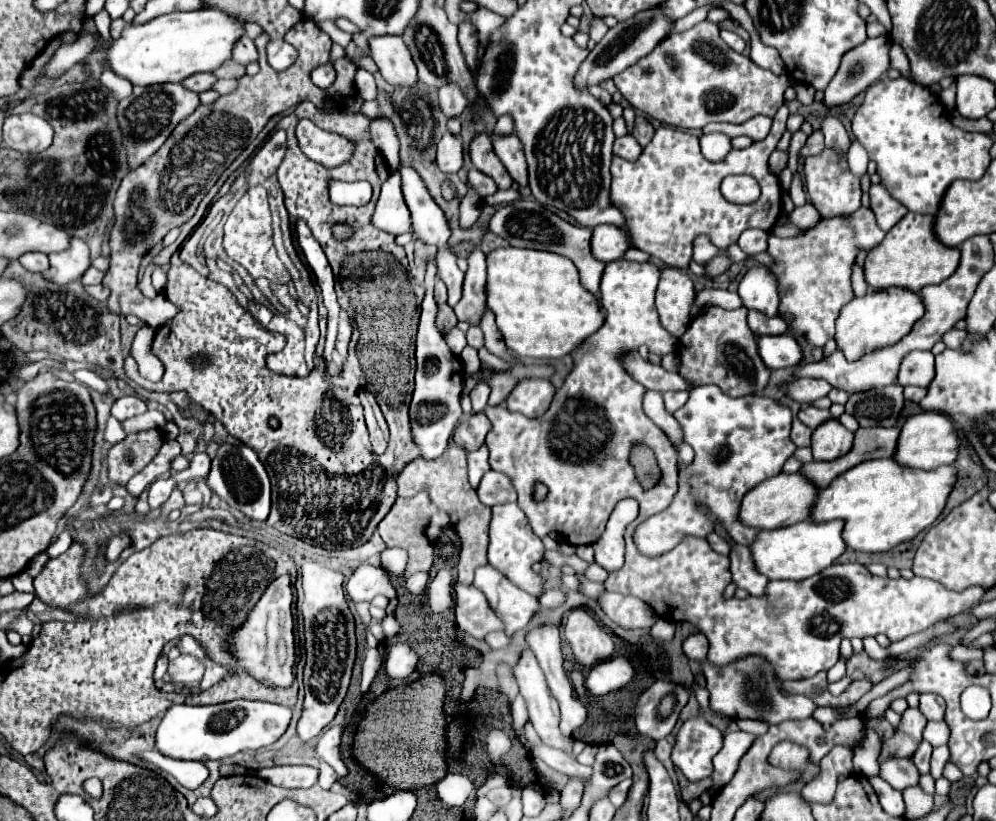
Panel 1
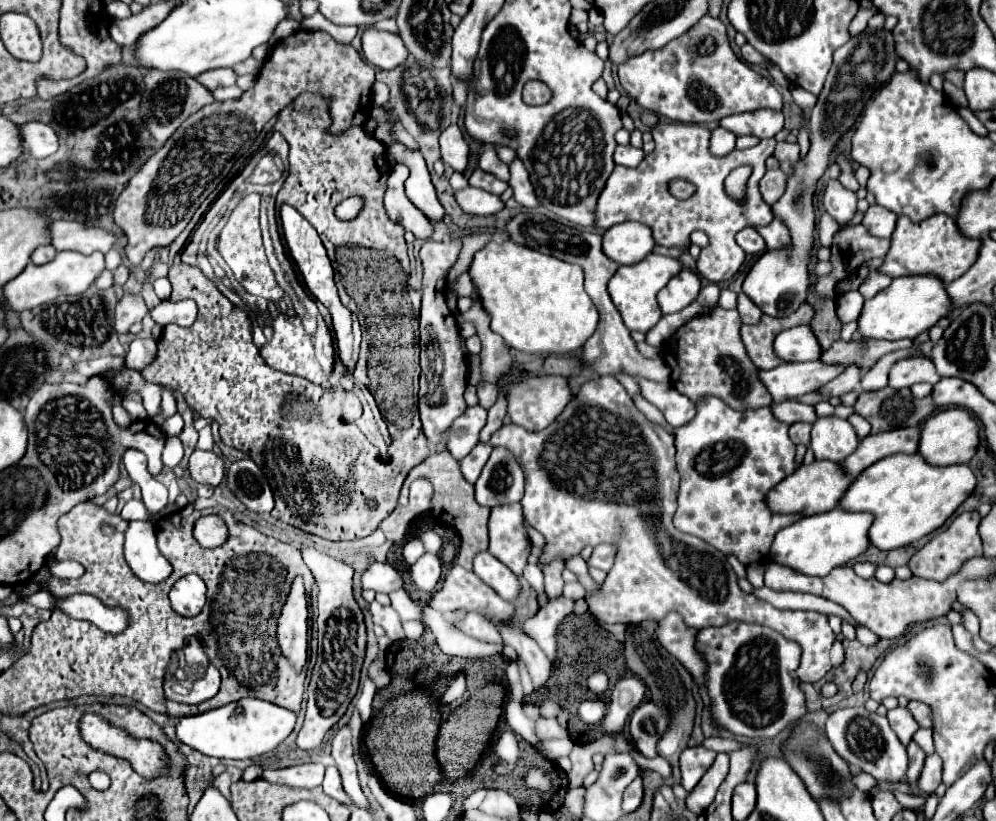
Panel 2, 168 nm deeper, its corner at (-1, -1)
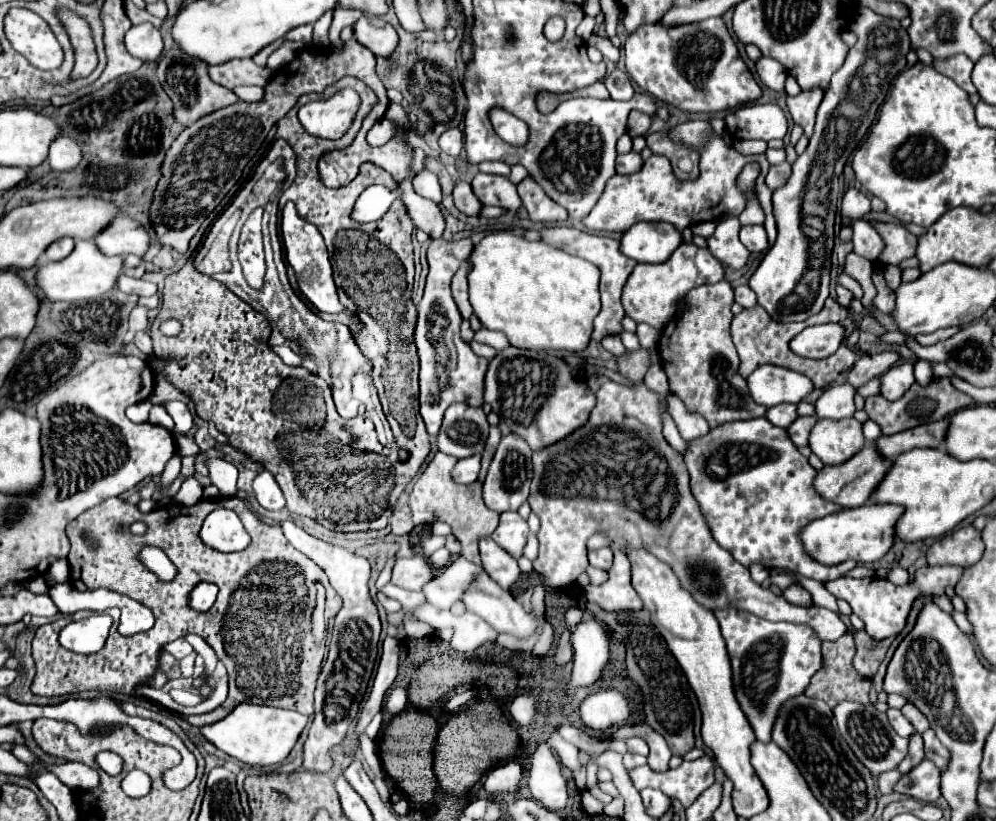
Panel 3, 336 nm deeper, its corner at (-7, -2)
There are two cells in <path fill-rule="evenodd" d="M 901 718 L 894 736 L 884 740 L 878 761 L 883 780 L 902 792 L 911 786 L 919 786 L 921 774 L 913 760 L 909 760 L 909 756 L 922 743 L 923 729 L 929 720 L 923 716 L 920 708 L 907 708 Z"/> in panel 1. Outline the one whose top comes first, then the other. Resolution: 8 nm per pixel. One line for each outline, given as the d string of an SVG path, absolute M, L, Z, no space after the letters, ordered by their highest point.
M907 708L901 718L894 736L883 742L878 758L880 765L884 765L889 758L909 758L923 741L923 729L929 720L923 716L920 708Z
M889 758L881 765L880 770L883 780L897 791L902 792L911 786L919 786L921 774L909 758Z

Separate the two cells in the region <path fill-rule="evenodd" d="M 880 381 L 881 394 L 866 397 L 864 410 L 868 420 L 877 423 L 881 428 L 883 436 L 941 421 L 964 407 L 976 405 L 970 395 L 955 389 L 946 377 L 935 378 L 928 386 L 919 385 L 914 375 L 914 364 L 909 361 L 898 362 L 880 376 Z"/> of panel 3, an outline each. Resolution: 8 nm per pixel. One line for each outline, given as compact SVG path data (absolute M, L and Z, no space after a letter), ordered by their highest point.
M909 361L898 362L880 376L880 381L881 395L884 395L885 399L900 399L916 383L914 364Z
M946 377L935 378L928 386L919 385L917 382L903 394L900 399L885 399L884 395L878 394L865 398L864 410L868 415L868 420L877 423L881 428L883 436L893 435L901 431L920 427L927 423L941 421L949 418L964 407L976 405L976 402L970 395L961 393L953 387Z

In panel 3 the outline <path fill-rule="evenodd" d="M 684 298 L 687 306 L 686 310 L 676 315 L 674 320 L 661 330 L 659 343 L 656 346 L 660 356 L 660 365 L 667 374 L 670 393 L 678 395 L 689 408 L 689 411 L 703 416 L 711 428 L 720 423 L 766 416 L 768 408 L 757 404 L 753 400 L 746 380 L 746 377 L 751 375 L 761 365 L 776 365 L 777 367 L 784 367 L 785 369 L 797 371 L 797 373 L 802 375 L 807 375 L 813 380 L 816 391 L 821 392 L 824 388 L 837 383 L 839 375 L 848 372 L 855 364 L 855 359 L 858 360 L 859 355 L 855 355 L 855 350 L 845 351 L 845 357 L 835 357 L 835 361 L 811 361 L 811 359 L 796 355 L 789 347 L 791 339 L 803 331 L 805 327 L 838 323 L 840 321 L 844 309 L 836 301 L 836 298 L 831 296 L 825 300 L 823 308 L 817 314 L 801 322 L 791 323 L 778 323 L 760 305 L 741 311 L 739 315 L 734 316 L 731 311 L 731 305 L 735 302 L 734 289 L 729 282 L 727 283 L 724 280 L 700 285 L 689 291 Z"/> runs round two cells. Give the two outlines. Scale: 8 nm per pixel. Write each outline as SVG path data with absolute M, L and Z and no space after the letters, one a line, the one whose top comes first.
M722 280L700 285L684 298L686 310L661 330L656 344L670 393L678 395L689 411L703 416L711 428L720 423L766 416L768 408L753 400L746 378L739 373L740 359L731 336L733 287Z
M831 296L825 300L821 311L801 322L778 323L778 321L772 319L767 314L767 311L764 311L760 305L741 311L739 315L733 316L731 322L732 341L737 348L737 354L740 359L739 373L743 378L746 378L748 375L751 375L753 371L757 370L759 366L770 364L797 371L797 373L801 373L802 375L807 375L807 377L813 380L817 392L821 392L824 388L832 386L832 384L837 383L836 381L839 375L848 372L849 369L853 367L853 364L855 364L855 359L858 360L859 355L855 355L856 350L845 351L845 357L835 357L835 361L811 361L811 359L803 358L793 353L789 347L789 343L791 339L803 331L805 327L838 323L843 313L844 309L842 305L839 305L836 298L832 298Z

